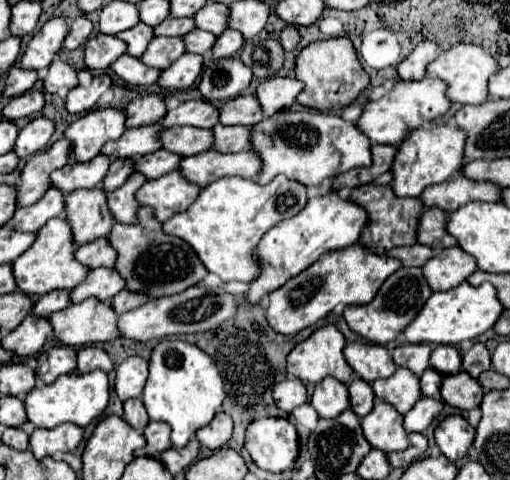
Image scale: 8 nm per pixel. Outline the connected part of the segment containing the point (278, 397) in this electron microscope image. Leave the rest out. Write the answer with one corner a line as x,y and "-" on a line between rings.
286,379
274,387
274,401
276,405
290,413
292,409
306,403
306,387
300,379

